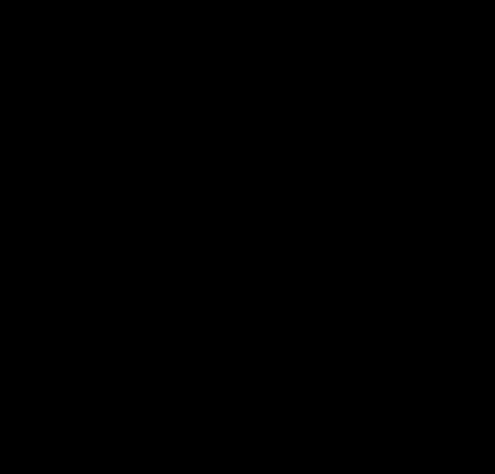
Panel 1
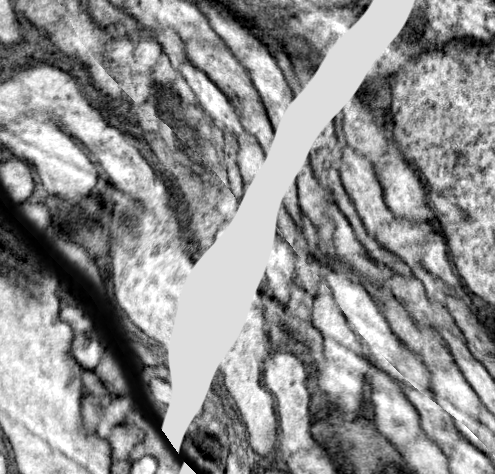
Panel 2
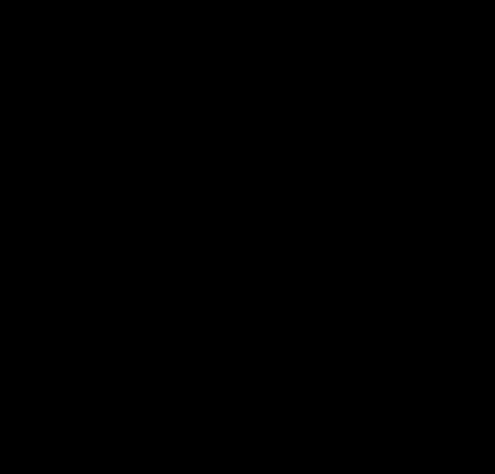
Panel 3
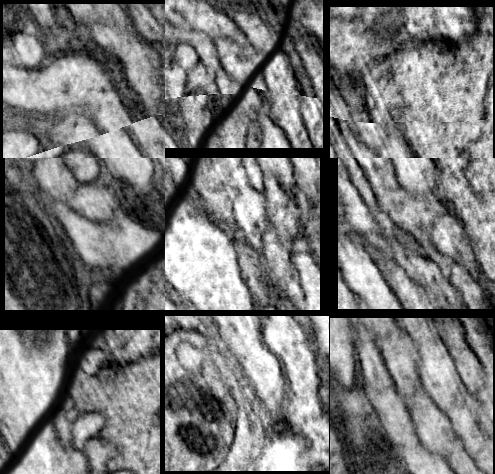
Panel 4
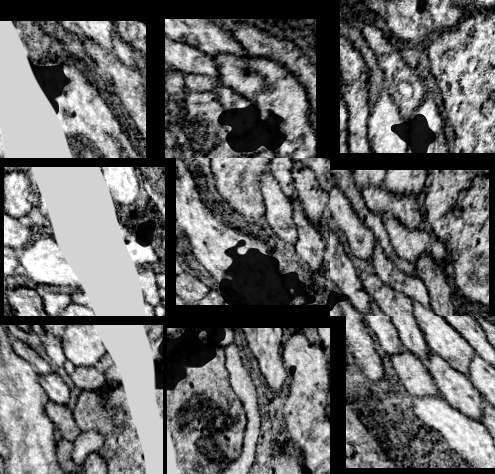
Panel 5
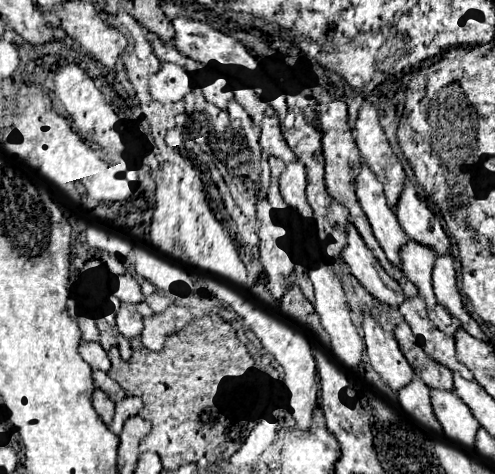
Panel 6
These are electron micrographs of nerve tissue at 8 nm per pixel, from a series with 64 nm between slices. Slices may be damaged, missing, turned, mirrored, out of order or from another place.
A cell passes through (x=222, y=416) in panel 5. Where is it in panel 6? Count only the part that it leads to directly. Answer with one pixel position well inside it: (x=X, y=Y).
(x=204, y=404)

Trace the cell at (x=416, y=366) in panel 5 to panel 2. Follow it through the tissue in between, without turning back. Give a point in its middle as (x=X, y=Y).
(x=428, y=461)

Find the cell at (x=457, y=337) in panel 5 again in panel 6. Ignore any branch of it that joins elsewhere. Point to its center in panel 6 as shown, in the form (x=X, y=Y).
(x=458, y=421)

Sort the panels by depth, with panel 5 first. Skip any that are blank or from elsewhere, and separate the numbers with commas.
5, 4, 2, 6

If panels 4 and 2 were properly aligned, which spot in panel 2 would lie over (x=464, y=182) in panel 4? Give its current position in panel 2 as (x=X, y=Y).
(x=451, y=200)

